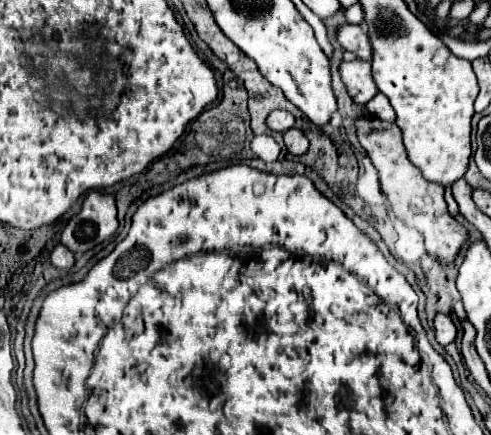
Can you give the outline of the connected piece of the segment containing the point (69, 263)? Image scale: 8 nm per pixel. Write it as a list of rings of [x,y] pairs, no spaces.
[[[58,244],[54,250],[52,250],[52,264],[56,268],[72,268],[74,266],[74,254],[70,250],[64,248],[64,244]]]

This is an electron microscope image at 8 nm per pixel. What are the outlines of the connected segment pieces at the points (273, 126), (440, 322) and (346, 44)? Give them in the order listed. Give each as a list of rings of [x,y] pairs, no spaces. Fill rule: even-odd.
[[[274,110],[274,112],[270,112],[266,124],[274,132],[286,132],[288,128],[294,126],[294,116],[286,110]]]
[[[448,314],[434,316],[434,330],[436,330],[436,342],[440,346],[446,346],[446,344],[454,342],[454,338],[456,338],[456,326]]]
[[[344,24],[336,30],[336,38],[340,42],[340,46],[344,50],[350,50],[354,52],[358,58],[362,60],[370,60],[372,58],[372,48],[370,48],[370,42],[368,42],[368,34],[366,34],[366,28],[362,24],[358,26],[352,26],[352,24]]]

